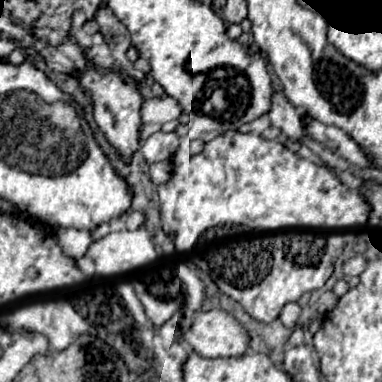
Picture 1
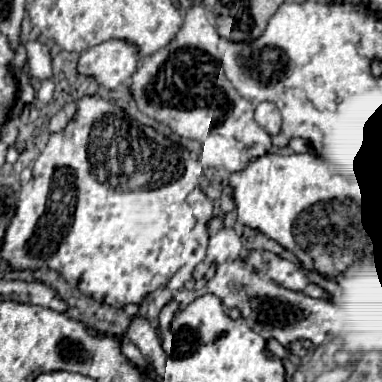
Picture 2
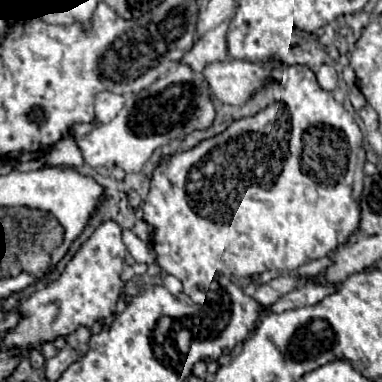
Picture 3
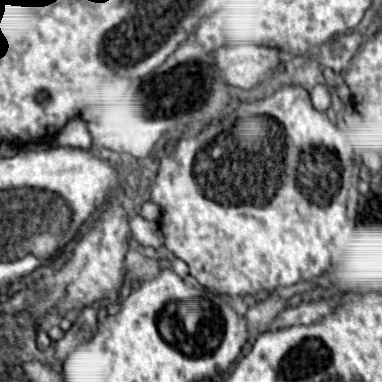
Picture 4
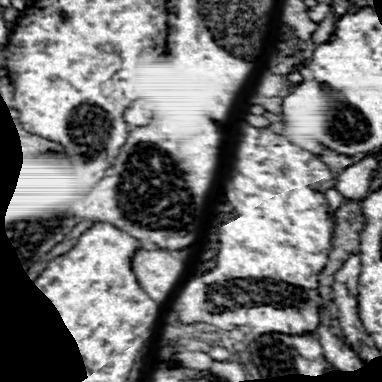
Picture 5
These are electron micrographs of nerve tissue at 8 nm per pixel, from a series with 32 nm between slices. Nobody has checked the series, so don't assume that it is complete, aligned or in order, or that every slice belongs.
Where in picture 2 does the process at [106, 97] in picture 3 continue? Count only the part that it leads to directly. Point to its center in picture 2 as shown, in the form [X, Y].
[266, 116]

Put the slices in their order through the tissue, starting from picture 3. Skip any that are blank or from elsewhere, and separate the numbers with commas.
3, 4, 1, 5, 2

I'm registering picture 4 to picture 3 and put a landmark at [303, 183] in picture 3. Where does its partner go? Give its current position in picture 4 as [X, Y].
[297, 201]

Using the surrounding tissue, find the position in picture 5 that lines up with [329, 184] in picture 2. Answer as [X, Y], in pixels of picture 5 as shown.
[193, 35]

